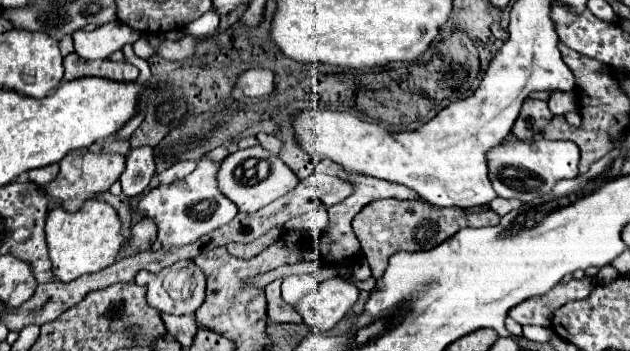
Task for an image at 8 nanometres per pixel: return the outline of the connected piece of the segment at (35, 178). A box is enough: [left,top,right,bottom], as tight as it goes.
[28,164,60,186]

